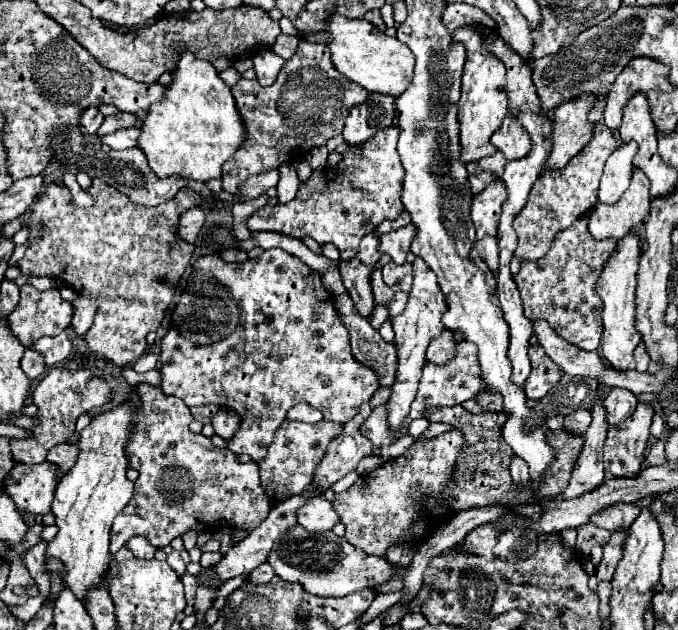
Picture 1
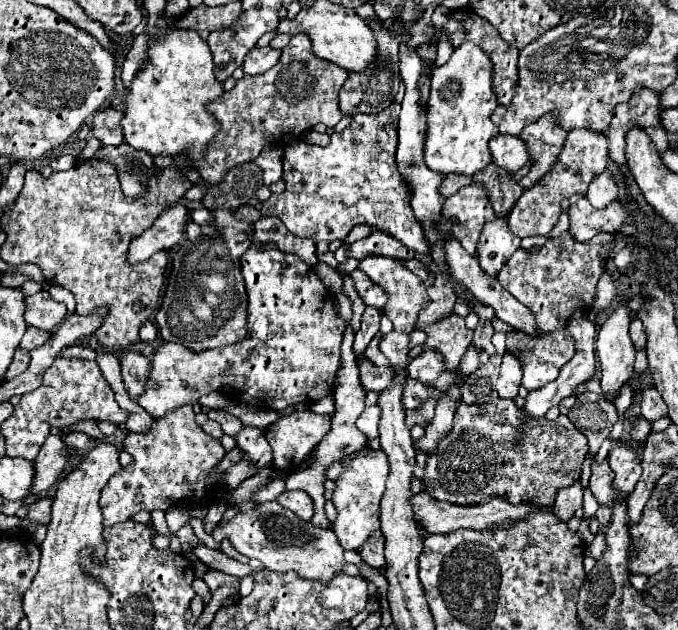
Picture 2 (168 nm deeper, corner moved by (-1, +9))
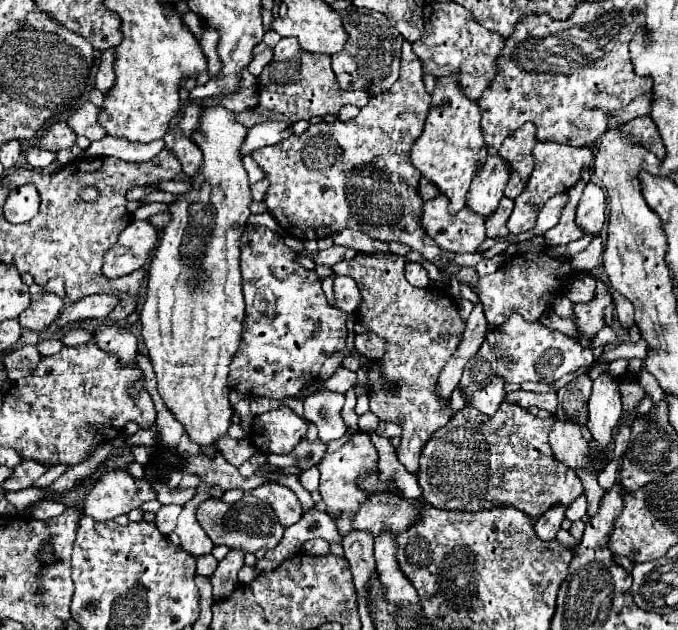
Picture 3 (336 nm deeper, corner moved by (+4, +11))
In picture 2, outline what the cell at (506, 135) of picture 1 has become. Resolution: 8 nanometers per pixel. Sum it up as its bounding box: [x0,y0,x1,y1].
[489,134,529,174]

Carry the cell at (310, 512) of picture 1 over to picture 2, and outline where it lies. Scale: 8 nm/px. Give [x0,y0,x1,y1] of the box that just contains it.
[277,490,313,520]

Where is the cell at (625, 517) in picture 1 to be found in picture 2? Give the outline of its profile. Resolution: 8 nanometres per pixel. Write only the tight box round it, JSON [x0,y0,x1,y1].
[589,458,615,506]

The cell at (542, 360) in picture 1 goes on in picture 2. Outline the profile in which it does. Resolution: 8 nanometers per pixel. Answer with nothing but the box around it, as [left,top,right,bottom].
[507,330,575,390]

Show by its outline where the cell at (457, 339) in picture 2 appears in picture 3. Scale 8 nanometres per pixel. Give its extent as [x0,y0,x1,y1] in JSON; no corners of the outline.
[332,252,464,474]

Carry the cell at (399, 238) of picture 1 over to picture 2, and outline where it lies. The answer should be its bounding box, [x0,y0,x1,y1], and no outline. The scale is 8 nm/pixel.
[347,232,415,260]

